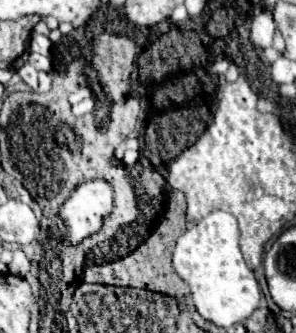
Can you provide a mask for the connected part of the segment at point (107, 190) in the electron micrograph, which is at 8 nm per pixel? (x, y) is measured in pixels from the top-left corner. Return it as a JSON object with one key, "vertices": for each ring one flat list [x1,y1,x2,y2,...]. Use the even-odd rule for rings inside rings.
{"vertices":[[102,181,80,183,60,209,60,217,66,221,70,243,80,243,84,237,98,233,104,215,112,211,112,187]]}

